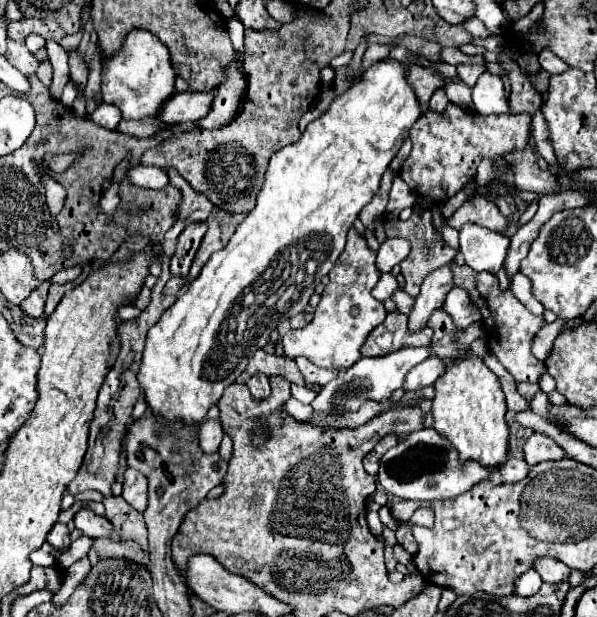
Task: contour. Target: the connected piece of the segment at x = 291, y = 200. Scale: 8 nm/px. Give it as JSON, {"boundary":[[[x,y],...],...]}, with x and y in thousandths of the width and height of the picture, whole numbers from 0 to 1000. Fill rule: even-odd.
{"boundary":[[[687,83],[673,99],[650,92],[620,105],[596,135],[556,164],[539,190],[513,206],[499,232],[456,251],[429,335],[399,365],[382,397],[348,420],[338,442],[248,540],[231,618],[245,640],[248,663],[258,673],[338,686],[352,656],[362,656],[365,643],[372,643],[375,627],[389,624],[412,598],[432,559],[442,559],[472,520],[513,504],[526,465],[536,459],[539,446],[553,442],[576,407],[583,371],[633,310],[640,280],[650,274],[673,232],[683,225],[687,206],[710,180],[693,144],[680,131],[680,112],[697,102],[690,89]]]}

